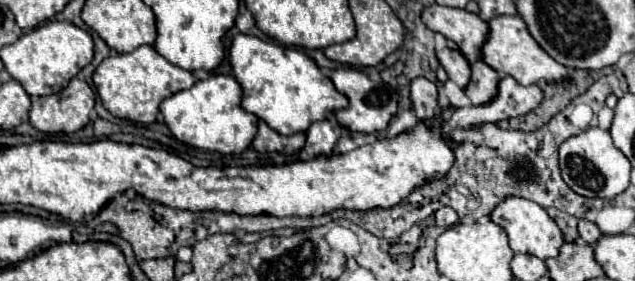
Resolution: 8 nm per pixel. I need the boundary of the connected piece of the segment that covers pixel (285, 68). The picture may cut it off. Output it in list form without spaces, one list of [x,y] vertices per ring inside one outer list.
[[[236,33],[232,37],[228,59],[232,75],[242,87],[240,107],[266,121],[270,129],[278,133],[306,131],[310,123],[326,119],[336,109],[348,105],[348,99],[336,91],[332,81],[324,77],[316,63],[300,49]]]

